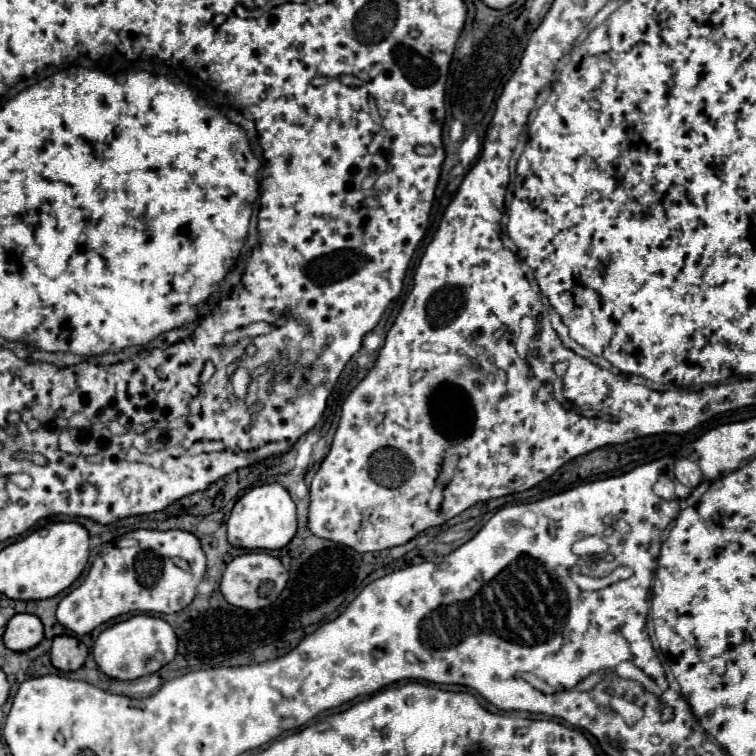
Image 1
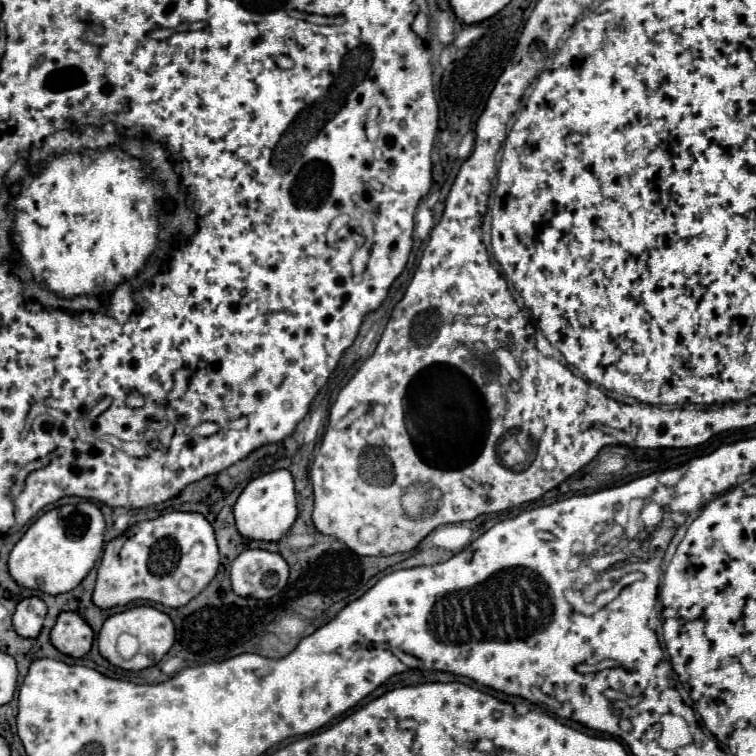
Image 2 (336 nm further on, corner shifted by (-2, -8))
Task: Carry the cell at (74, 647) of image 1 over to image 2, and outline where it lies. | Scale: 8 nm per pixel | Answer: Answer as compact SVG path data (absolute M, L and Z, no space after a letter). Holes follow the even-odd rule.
M62 612L50 632L50 640L62 654L82 658L92 646L94 632L78 612Z

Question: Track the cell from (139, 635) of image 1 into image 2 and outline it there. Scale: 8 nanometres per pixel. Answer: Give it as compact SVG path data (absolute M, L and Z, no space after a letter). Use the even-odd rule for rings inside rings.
M136 606L136 608L130 608L130 610L124 610L124 612L118 612L118 614L112 614L104 620L104 626L98 634L98 648L100 648L100 654L114 666L120 666L124 670L144 670L156 662L162 660L162 656L172 648L172 644L176 641L176 631L172 620L168 614L152 608L152 606ZM122 632L128 632L132 636L138 636L138 642L140 642L140 652L130 658L130 660L124 660L118 652L116 652L116 638L122 634Z

